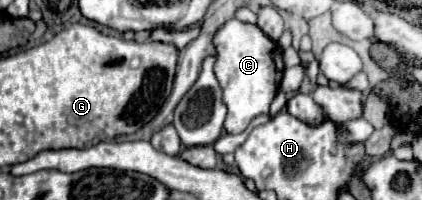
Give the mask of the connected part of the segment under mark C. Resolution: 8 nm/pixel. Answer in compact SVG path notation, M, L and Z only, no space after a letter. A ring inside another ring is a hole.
M229 20L221 30L215 32L215 76L223 88L223 102L227 104L225 130L229 134L243 132L249 122L259 114L269 114L269 104L277 94L283 76L283 58L277 42L267 38L255 24L241 20Z

